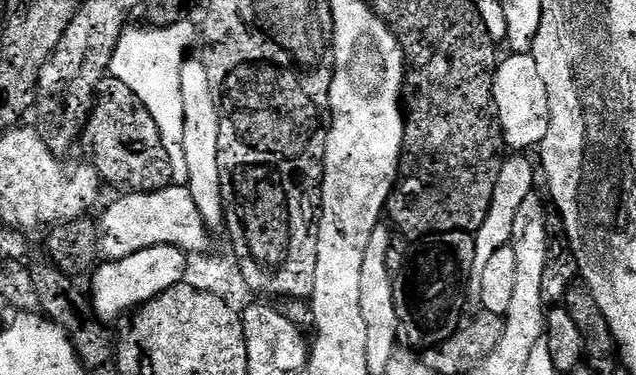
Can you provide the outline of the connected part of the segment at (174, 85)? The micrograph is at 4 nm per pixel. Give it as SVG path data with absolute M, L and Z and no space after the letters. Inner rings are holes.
M184 20L175 26L132 25L120 36L117 48L113 52L109 71L110 77L125 84L125 88L132 90L137 96L137 100L141 100L141 104L145 104L149 116L153 116L153 124L157 124L157 128L161 132L161 140L165 144L165 152L169 156L171 180L176 186L186 186L189 180L189 168L185 165L185 148L183 147L185 144L185 108L181 104L181 72L187 54L185 53L187 42L193 41L194 38L196 41L197 38L196 27L194 30L189 23L190 21Z

